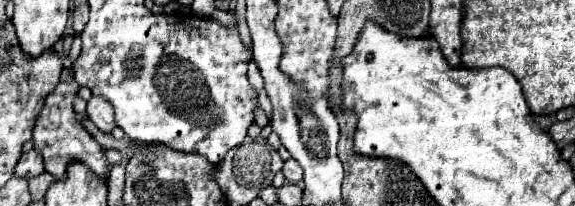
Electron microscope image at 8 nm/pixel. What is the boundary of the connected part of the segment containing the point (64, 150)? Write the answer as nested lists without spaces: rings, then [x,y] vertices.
[[[75,81],[71,83],[59,83],[55,87],[55,91],[51,91],[45,99],[43,99],[43,109],[35,121],[35,129],[33,129],[33,149],[43,157],[43,165],[45,171],[51,173],[53,177],[63,177],[65,173],[65,165],[69,159],[77,159],[87,163],[87,167],[99,175],[99,177],[107,177],[111,165],[103,159],[101,147],[99,143],[93,139],[93,135],[79,123],[77,113],[73,109],[73,101],[77,97],[77,89],[79,85]]]

